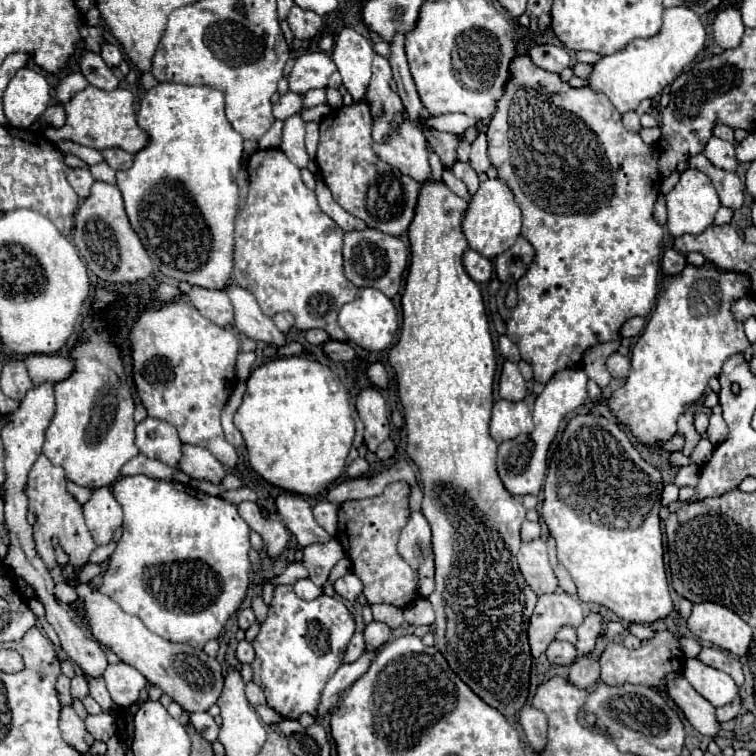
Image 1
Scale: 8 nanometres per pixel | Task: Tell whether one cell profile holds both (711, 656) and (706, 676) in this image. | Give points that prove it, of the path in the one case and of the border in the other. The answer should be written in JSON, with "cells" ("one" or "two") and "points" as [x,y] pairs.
{"cells":"two","points":[[697,657],[703,661],[703,664],[729,674],[735,681],[735,684],[740,687]]}

